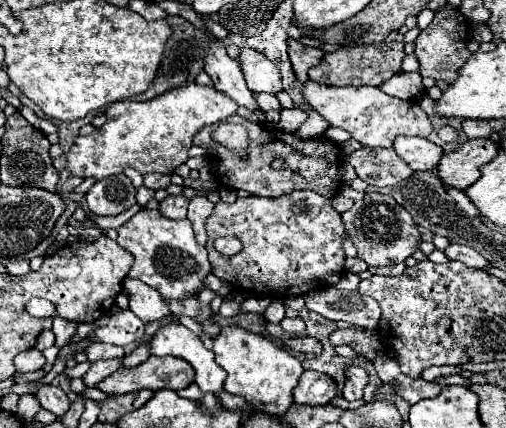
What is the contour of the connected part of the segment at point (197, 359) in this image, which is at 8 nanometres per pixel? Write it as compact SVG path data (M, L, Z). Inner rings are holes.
M182 324L164 326L150 340L150 354L184 358L196 370L196 384L200 390L218 394L224 392L224 372L214 362L214 352L206 350L202 340Z

